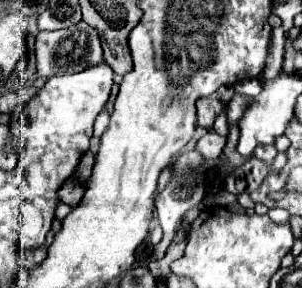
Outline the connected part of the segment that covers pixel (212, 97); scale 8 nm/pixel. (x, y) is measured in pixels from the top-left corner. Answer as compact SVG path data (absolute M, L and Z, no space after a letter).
M222 87L202 99L198 99L196 107L198 107L198 125L204 129L212 129L214 119L226 109L226 105L230 103L230 99L234 97L234 89L232 87Z

